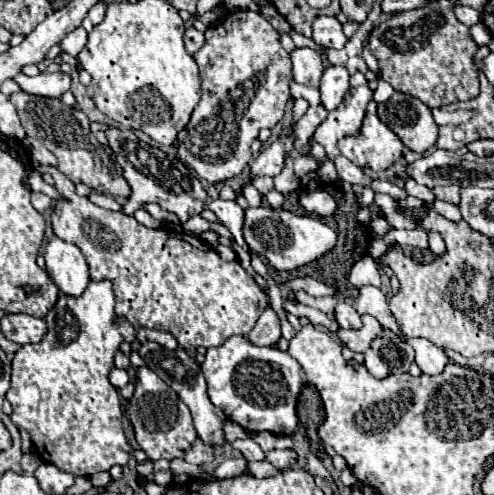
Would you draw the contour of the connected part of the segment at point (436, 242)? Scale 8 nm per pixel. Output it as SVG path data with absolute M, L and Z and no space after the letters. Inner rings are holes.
M430 232L428 235L429 249L435 255L441 255L445 251L445 243L442 236L437 232Z

